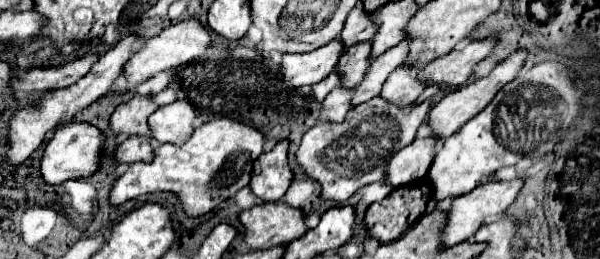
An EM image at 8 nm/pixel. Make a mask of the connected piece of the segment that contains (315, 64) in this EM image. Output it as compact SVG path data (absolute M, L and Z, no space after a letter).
M337 39L311 53L285 55L281 63L283 65L283 85L293 89L293 87L319 83L321 79L325 79L325 75L329 75L337 67L341 55L343 51Z

